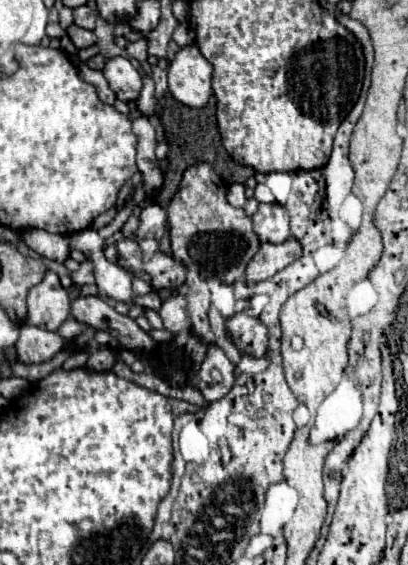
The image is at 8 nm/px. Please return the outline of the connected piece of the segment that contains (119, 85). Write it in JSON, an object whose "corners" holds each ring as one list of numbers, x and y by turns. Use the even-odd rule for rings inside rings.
{"corners":[[124,56,108,58,102,74,106,76,106,80,118,100,132,102,138,98,138,94,142,90,142,76,130,64,128,58,124,58]]}

